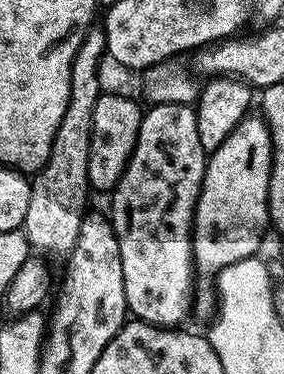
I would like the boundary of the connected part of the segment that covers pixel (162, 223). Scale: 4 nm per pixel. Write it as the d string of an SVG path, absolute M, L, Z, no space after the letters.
M154 103L142 114L139 137L125 171L111 192L111 218L123 261L123 293L128 314L156 327L180 328L193 309L193 214L205 180L207 152L199 142L197 112L188 103Z

